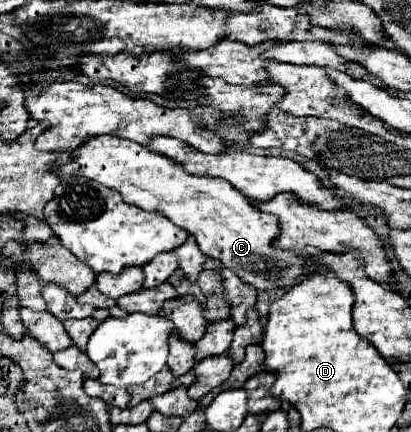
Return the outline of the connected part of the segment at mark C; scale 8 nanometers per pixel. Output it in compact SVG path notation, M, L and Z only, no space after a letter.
M94 136L72 150L68 164L54 166L52 170L60 178L86 176L108 188L116 188L128 204L164 214L176 226L192 234L204 254L218 258L240 280L258 290L294 286L300 282L296 278L306 276L306 268L302 264L296 262L292 268L286 268L290 254L286 256L270 246L270 242L278 236L276 216L256 210L246 196L242 196L242 192L226 180L190 174L180 162L152 152L138 142L128 142L116 136Z

